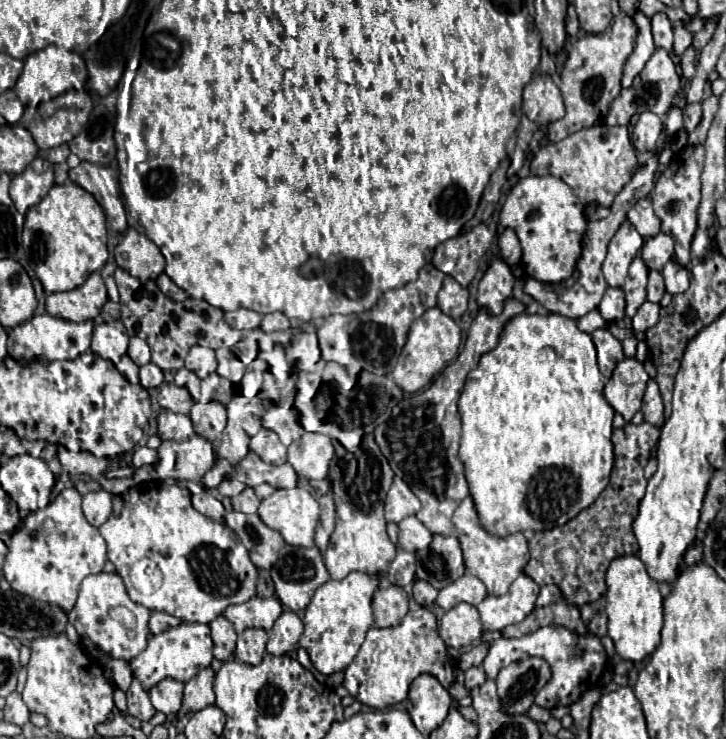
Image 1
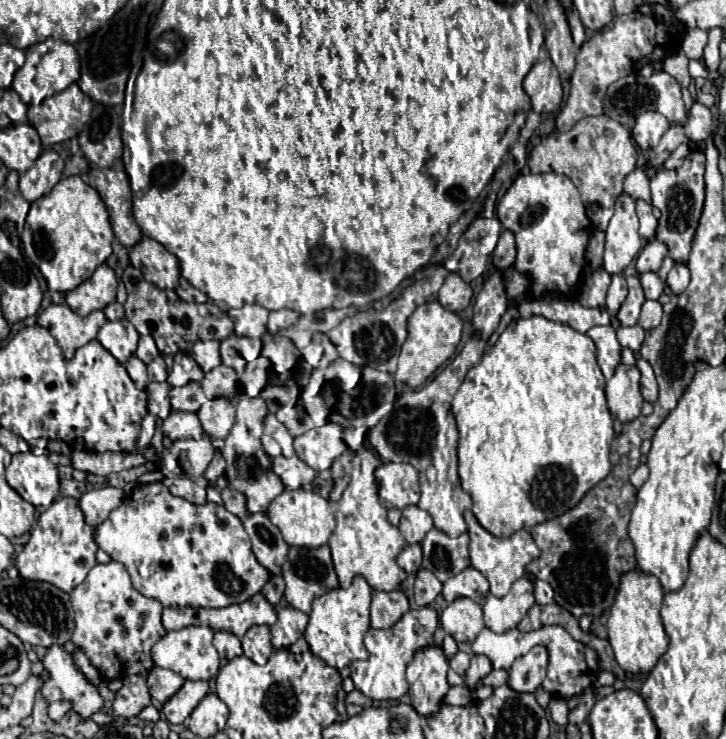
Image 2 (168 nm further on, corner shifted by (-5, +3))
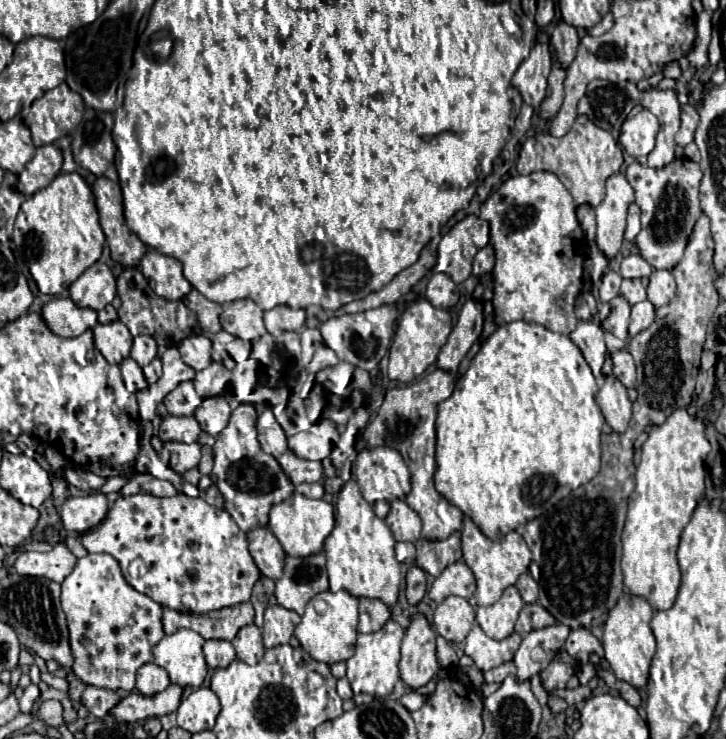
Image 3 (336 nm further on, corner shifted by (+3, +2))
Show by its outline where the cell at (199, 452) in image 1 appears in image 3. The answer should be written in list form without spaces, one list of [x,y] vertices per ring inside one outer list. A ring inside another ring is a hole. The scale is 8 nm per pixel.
[[[166,442],[166,448],[170,450],[170,468],[178,474],[196,468],[200,462],[200,444],[184,444],[184,442]]]

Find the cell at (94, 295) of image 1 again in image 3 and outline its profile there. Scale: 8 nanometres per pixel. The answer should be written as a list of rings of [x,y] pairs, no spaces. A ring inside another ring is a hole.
[[[104,262],[92,264],[76,282],[70,284],[70,300],[80,308],[102,310],[116,296],[116,278]]]

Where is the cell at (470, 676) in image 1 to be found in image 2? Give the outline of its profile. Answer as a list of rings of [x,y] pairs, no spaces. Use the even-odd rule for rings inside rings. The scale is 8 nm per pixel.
[[[492,671],[488,677],[482,679],[482,685],[498,687],[498,685],[504,685],[506,681],[508,681],[508,671]]]

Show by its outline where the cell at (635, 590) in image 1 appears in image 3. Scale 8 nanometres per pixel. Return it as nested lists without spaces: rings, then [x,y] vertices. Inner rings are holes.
[[[624,592],[624,596],[608,612],[608,620],[604,622],[604,638],[602,638],[604,658],[608,660],[616,678],[620,678],[632,686],[646,684],[650,660],[656,652],[656,638],[650,628],[652,614],[654,614],[654,610],[648,604],[648,600],[644,600],[642,596],[634,596],[630,592]]]

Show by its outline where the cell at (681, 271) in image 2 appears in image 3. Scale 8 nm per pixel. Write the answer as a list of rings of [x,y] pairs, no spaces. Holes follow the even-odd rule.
[[[654,270],[648,280],[648,300],[658,308],[674,298],[676,282],[670,270]]]

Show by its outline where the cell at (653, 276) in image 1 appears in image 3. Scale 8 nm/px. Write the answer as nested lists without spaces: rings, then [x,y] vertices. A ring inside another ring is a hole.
[[[622,280],[622,288],[620,294],[630,302],[630,304],[638,304],[646,298],[646,286],[642,280]]]

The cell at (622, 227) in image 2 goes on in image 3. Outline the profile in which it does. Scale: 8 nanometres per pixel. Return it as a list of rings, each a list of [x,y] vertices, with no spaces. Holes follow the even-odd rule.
[[[622,172],[610,176],[606,180],[606,198],[596,208],[596,244],[600,252],[612,260],[624,242],[624,228],[626,228],[626,212],[628,206],[634,202],[634,190],[628,184]]]

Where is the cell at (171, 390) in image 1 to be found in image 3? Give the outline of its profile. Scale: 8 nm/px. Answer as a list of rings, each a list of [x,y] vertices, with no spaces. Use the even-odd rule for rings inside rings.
[[[184,382],[178,384],[166,398],[164,398],[164,406],[170,414],[174,416],[192,416],[194,410],[200,406],[202,398],[198,398],[192,382]]]

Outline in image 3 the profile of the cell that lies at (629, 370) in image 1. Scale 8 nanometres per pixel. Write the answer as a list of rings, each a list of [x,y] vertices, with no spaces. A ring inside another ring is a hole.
[[[606,376],[602,388],[596,394],[596,402],[600,406],[600,412],[606,418],[606,424],[614,432],[624,432],[630,416],[632,416],[632,402],[628,398],[626,386],[616,380],[616,376]]]

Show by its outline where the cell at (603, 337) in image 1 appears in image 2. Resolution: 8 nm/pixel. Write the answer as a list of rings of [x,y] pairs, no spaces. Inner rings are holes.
[[[598,325],[598,327],[592,327],[586,335],[590,335],[590,339],[596,345],[596,359],[598,359],[598,365],[600,365],[604,377],[610,379],[614,375],[616,365],[620,363],[620,349],[622,349],[622,345],[616,339],[614,327]]]

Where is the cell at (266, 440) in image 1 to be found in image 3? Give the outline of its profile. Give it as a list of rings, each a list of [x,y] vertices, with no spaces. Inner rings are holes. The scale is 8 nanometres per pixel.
[[[266,408],[260,416],[258,416],[258,442],[262,446],[262,450],[266,454],[272,454],[272,456],[280,456],[288,450],[286,446],[286,434],[284,430],[280,428],[280,424],[276,422],[274,414],[270,408]]]

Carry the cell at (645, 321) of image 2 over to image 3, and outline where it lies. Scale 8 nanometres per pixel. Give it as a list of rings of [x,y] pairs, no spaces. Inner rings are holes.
[[[644,300],[632,306],[632,316],[630,316],[630,336],[636,336],[638,332],[642,332],[644,328],[648,328],[654,320],[654,304]]]

